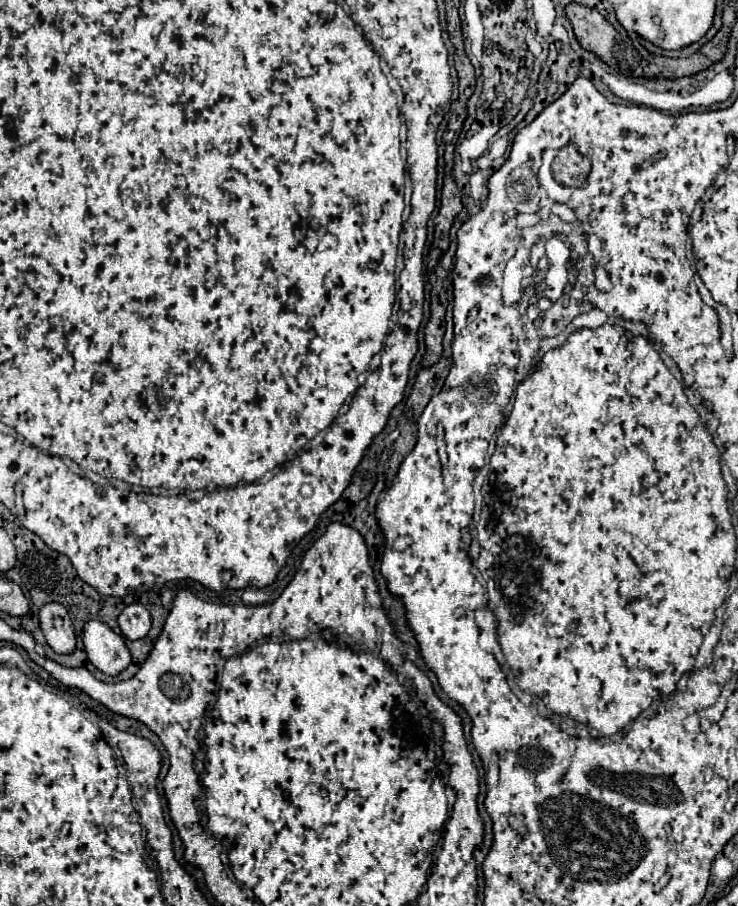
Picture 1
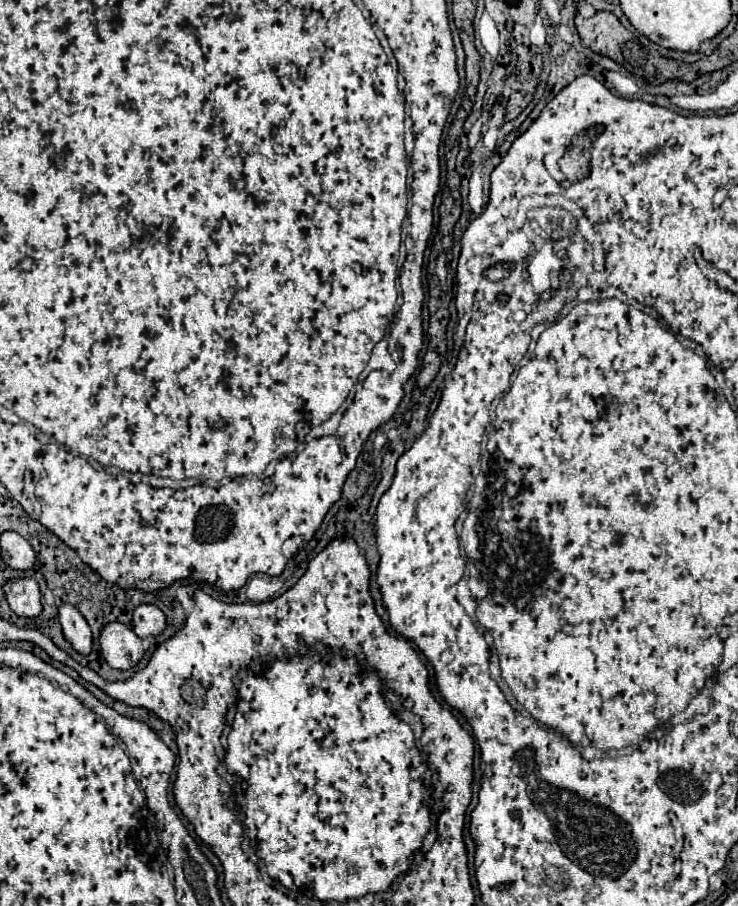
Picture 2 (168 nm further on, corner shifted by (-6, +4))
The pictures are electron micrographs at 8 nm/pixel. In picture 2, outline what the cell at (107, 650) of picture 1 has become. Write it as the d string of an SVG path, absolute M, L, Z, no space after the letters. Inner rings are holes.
M108 622L102 628L100 650L102 650L102 658L114 670L134 668L144 656L140 638L134 634L132 628L124 626L120 622Z

